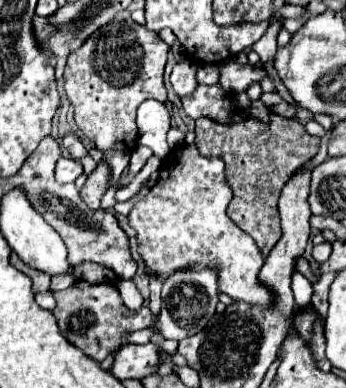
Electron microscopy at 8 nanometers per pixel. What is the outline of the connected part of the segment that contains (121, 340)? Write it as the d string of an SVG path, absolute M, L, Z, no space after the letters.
M78 279L68 289L56 291L54 297L56 307L52 309L52 313L58 319L60 331L70 343L86 351L86 355L96 361L102 361L108 355L116 355L120 347L128 343L128 337L134 331L146 329L156 319L156 315L148 311L148 307L142 307L138 311L128 309L120 299L118 289L106 283L86 283L84 279Z

